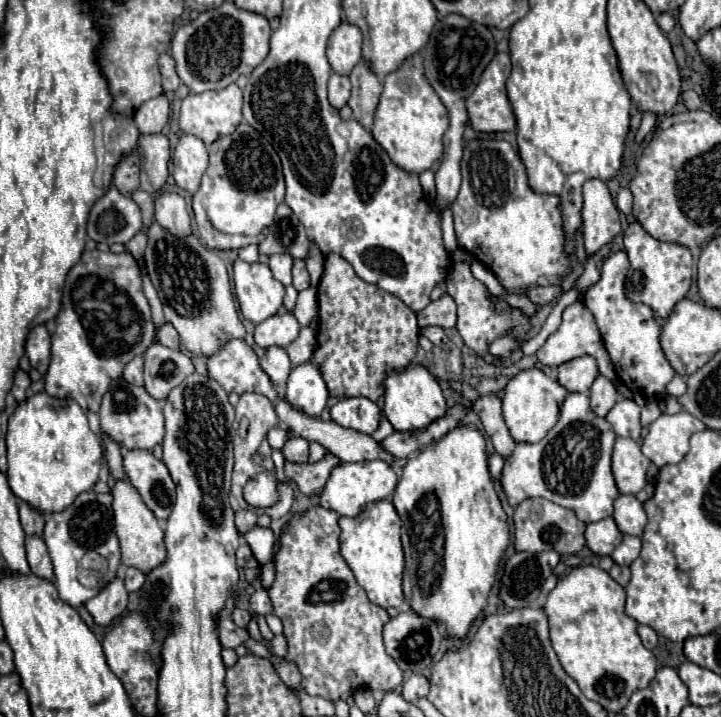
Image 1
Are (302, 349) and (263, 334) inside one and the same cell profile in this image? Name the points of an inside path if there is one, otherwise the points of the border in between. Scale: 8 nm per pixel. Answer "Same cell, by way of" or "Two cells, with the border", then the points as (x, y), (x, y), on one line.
Two cells, with the border (286, 349), (298, 337), (301, 327)

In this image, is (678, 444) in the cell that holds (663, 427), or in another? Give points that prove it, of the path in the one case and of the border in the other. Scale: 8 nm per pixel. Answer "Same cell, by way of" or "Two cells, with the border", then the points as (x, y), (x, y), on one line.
Same cell, by way of (674, 433)

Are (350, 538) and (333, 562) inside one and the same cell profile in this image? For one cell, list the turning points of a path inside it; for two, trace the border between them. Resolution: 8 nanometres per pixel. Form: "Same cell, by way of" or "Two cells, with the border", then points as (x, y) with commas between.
Two cells, with the border (339, 517), (338, 524), (341, 530), (339, 551), (342, 558), (348, 564), (348, 568), (354, 573), (356, 582), (366, 591), (370, 602), (386, 609)

